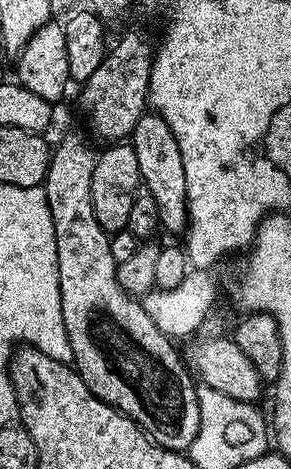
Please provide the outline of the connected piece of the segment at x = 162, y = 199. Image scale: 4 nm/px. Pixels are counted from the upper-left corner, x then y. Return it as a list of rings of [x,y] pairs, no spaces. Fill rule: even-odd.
[[[147,111],[140,118],[140,122],[136,122],[132,143],[136,150],[136,162],[140,165],[141,187],[146,188],[148,194],[152,194],[156,201],[156,210],[160,210],[161,231],[185,233],[190,223],[188,182],[184,178],[184,158],[168,122],[164,122],[164,118],[157,111]]]

